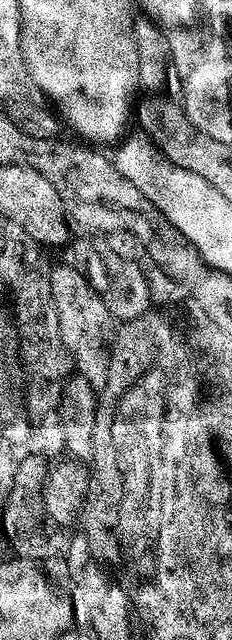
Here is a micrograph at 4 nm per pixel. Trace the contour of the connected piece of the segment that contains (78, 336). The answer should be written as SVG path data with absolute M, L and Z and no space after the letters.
M70 265L51 268L50 286L56 303L56 315L60 319L62 341L72 355L73 368L81 377L88 379L95 391L102 391L110 377L110 312L81 268L73 269Z

